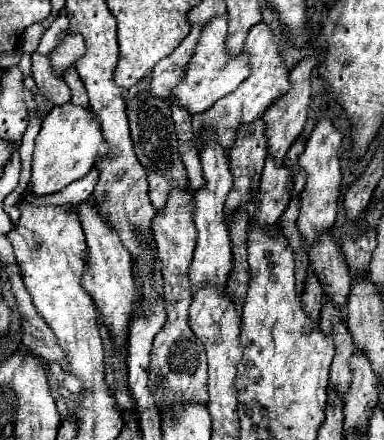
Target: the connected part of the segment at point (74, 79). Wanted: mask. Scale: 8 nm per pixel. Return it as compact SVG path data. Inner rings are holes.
M70 68L70 70L66 72L64 80L66 80L66 84L68 84L70 92L72 92L72 100L70 100L70 102L72 102L72 104L76 104L76 106L84 106L84 108L90 108L90 102L88 102L88 94L86 94L86 88L84 88L84 84L82 84L82 80L80 80L78 72L76 72L74 68Z

